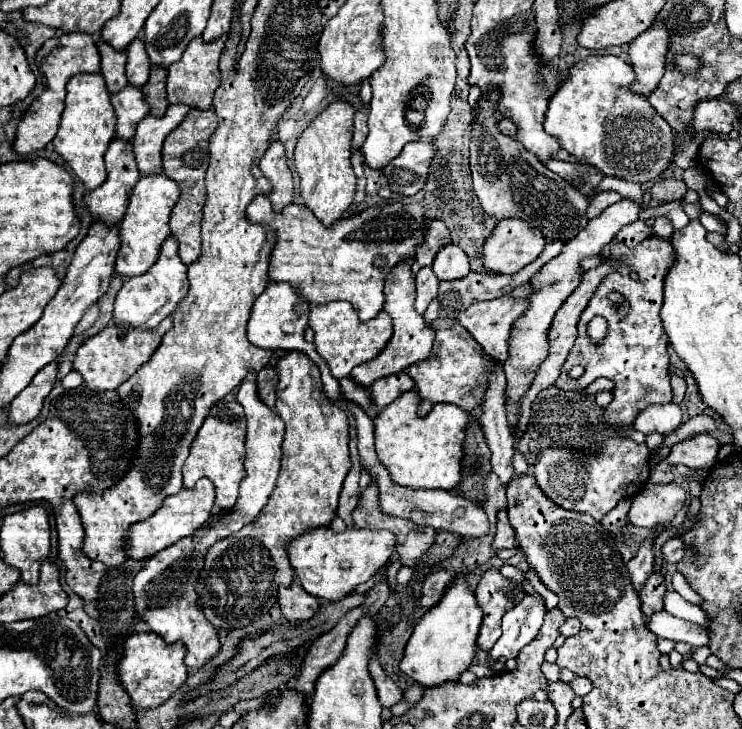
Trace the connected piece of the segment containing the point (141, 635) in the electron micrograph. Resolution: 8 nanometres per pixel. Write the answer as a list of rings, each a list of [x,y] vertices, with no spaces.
[[[134,632],[124,642],[124,656],[118,664],[118,676],[122,686],[132,698],[132,706],[138,708],[158,708],[164,704],[188,678],[188,668],[184,664],[186,646],[182,642],[166,644],[160,634],[154,632]]]

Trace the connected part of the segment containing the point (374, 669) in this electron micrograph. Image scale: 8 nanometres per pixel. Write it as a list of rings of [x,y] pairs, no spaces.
[[[370,656],[370,666],[368,666],[368,670],[370,670],[370,676],[372,676],[372,680],[374,680],[374,686],[376,686],[376,694],[378,694],[378,700],[380,700],[380,704],[384,706],[384,708],[390,708],[390,706],[394,706],[400,698],[402,698],[402,690],[398,688],[398,684],[394,682],[394,680],[390,680],[388,676],[386,676],[386,672],[382,670],[382,666],[380,666],[380,662],[378,662],[378,656]]]

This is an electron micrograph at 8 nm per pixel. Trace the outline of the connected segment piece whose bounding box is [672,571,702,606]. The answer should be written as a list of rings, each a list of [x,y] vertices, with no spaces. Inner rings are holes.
[[[676,572],[673,575],[672,585],[674,591],[680,594],[683,598],[688,600],[692,604],[696,604],[700,606],[702,604],[702,598],[690,588],[689,584],[687,583],[686,579],[680,572]]]

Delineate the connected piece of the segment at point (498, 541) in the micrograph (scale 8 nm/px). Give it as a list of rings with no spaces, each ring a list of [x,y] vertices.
[[[502,508],[498,512],[498,530],[496,530],[496,536],[494,536],[494,548],[496,550],[502,550],[502,548],[514,548],[516,546],[516,536],[514,536],[514,530],[508,522],[508,514],[506,510]]]

